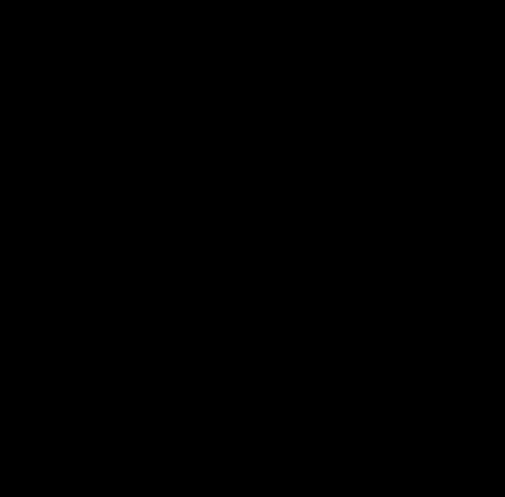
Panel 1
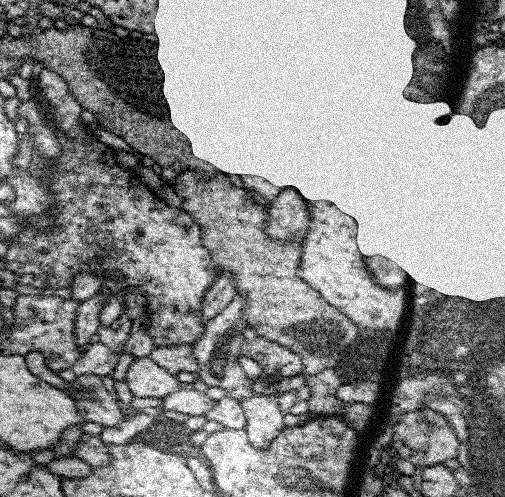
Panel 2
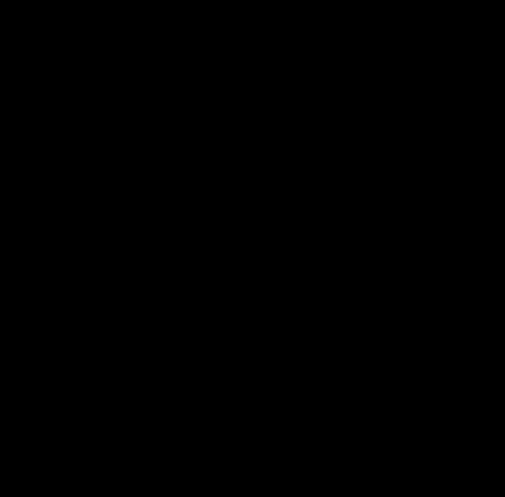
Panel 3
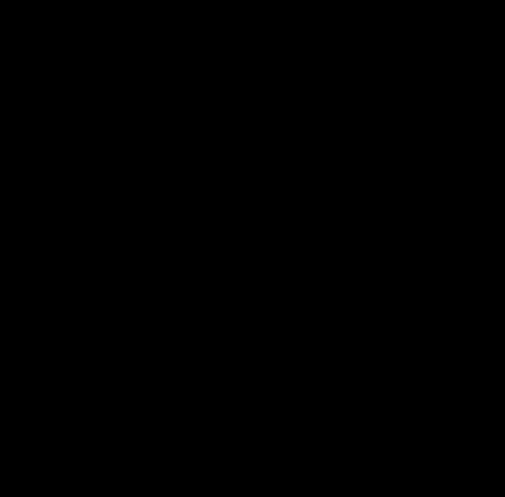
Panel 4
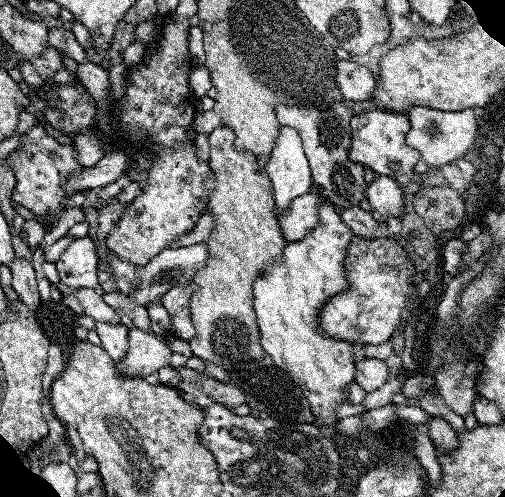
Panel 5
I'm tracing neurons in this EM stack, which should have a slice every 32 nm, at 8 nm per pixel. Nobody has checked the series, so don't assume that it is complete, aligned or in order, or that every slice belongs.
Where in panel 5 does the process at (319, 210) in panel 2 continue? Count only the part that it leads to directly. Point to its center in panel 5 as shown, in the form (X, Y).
(288, 299)

